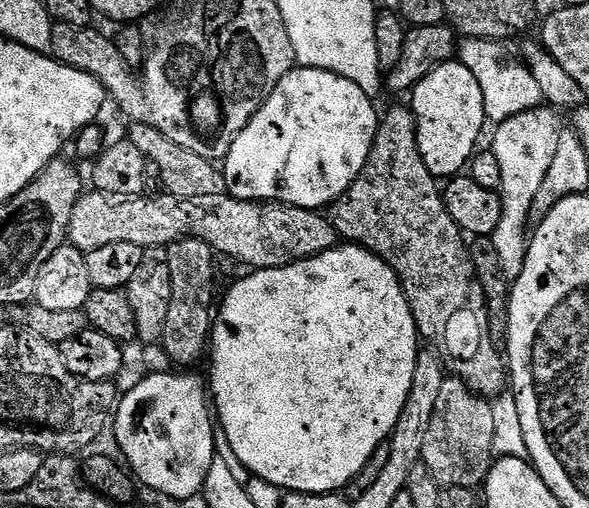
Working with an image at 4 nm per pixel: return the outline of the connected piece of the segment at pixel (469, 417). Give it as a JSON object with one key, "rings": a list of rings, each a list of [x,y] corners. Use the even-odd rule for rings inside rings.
{"rings":[[[445,376],[438,404],[430,419],[422,447],[422,463],[442,487],[466,487],[475,490],[483,486],[492,470],[494,454],[494,411],[492,401],[468,389],[462,378]]]}

